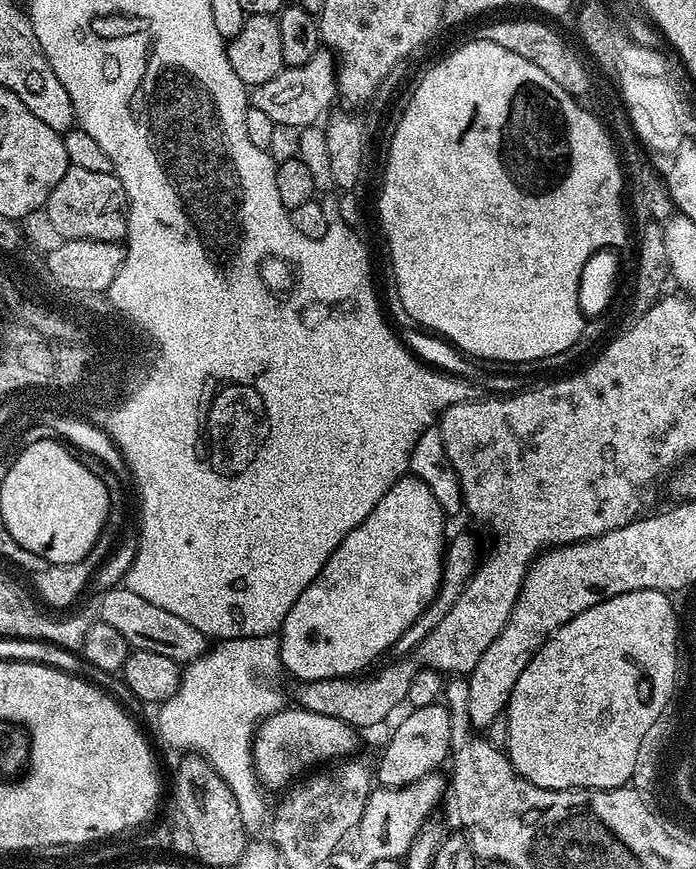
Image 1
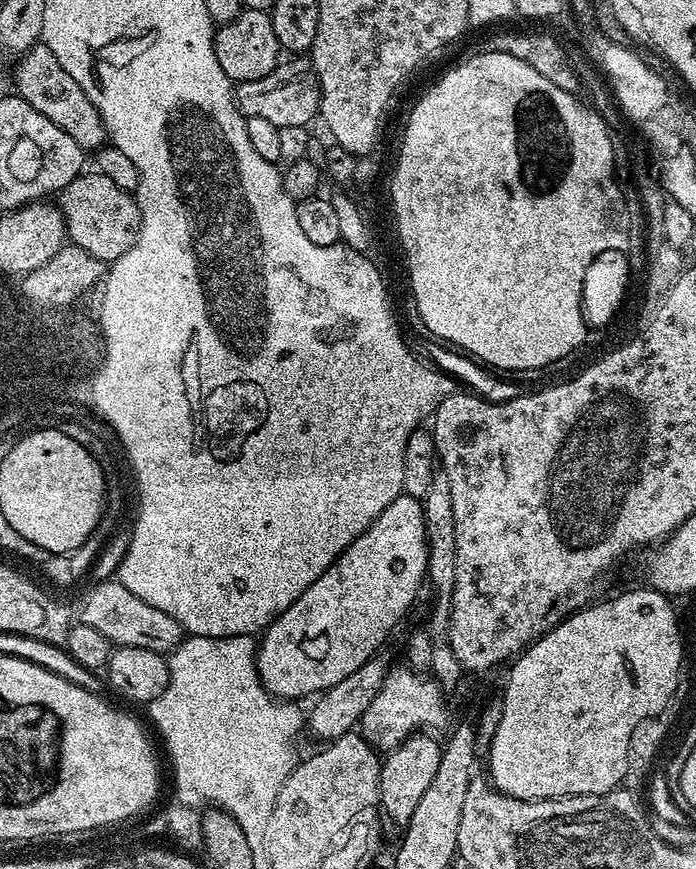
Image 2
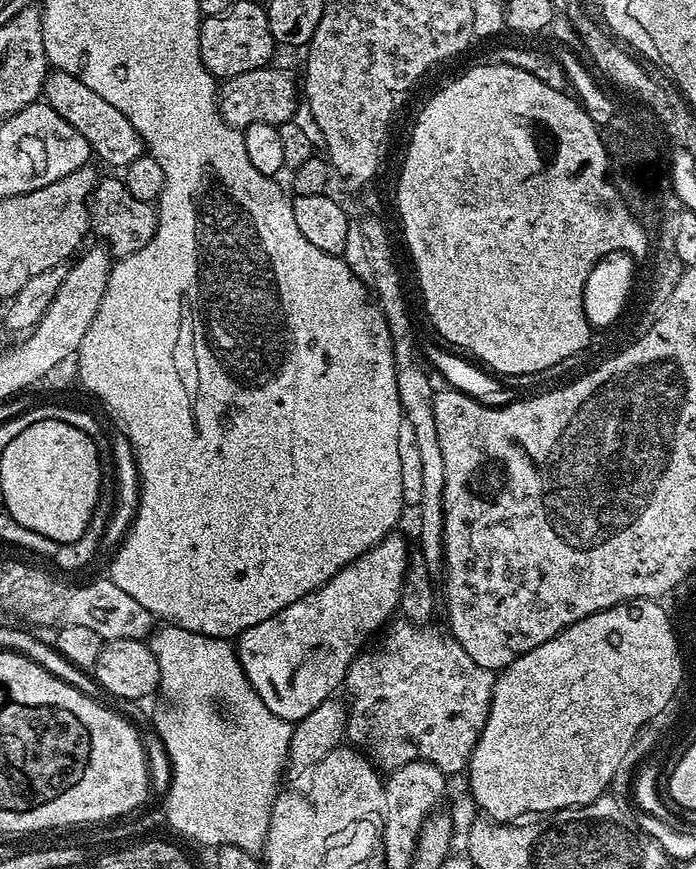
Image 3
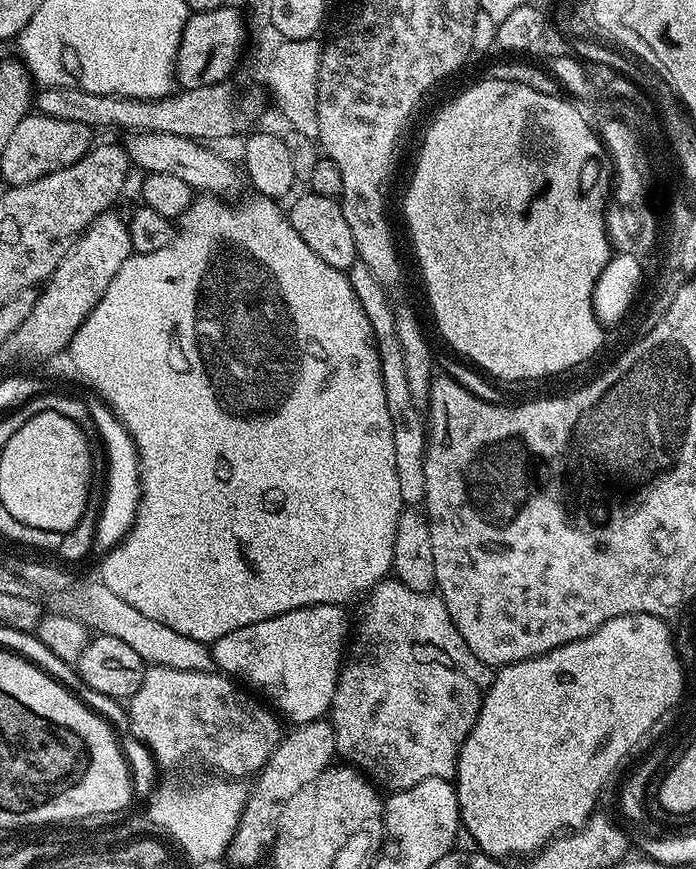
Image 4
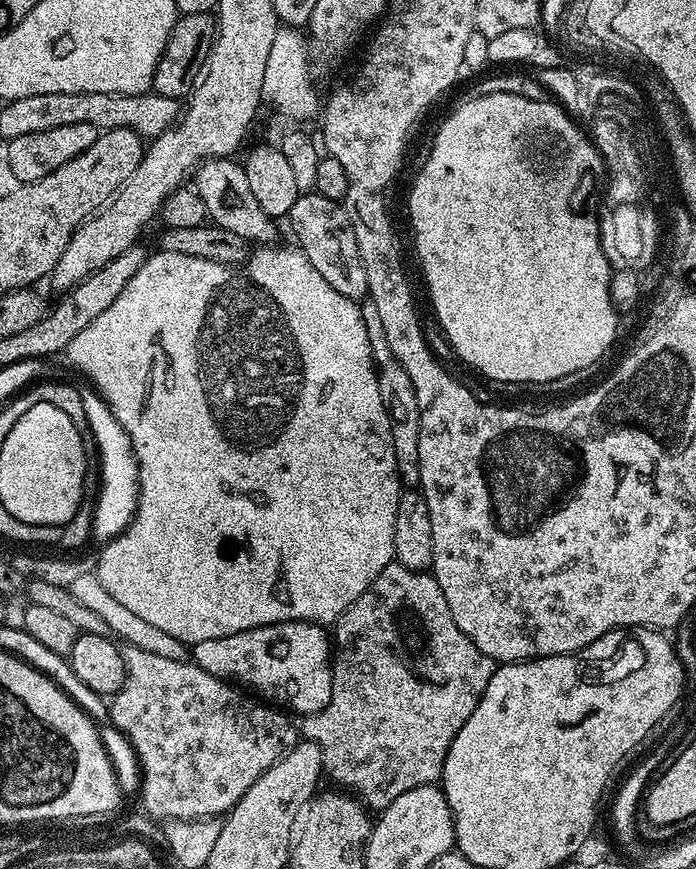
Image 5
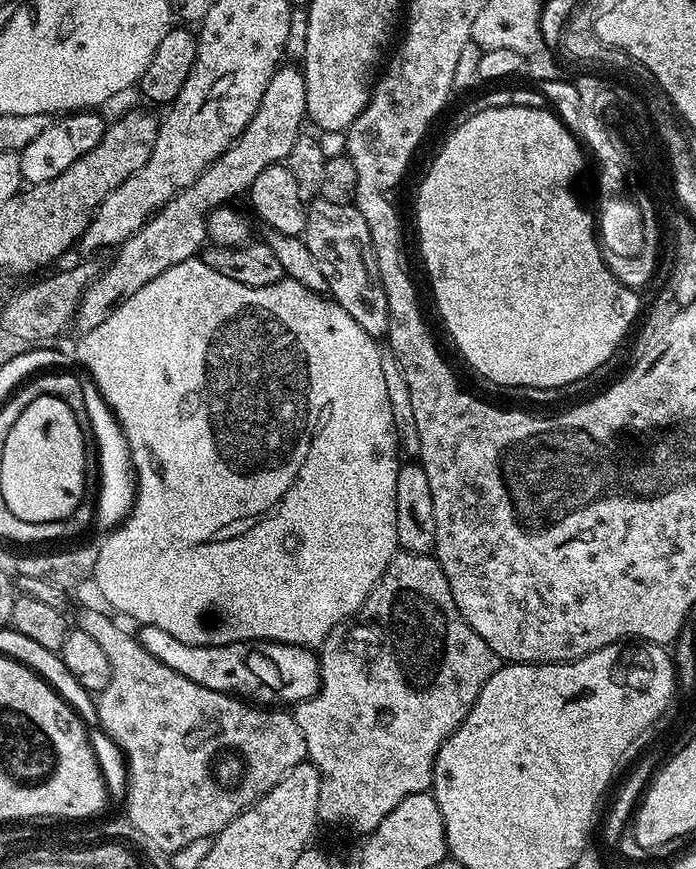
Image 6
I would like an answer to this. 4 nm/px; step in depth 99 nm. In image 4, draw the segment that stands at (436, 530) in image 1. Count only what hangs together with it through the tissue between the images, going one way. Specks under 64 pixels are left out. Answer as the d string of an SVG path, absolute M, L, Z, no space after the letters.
M315 604L242 626L238 630L230 630L230 634L222 634L222 638L213 640L210 645L213 665L223 675L235 678L241 685L249 689L257 688L252 690L259 693L285 721L292 720L291 723L297 725L319 720L332 707L334 690L346 656L346 645L350 640L350 616L348 620L344 611L339 604Z

